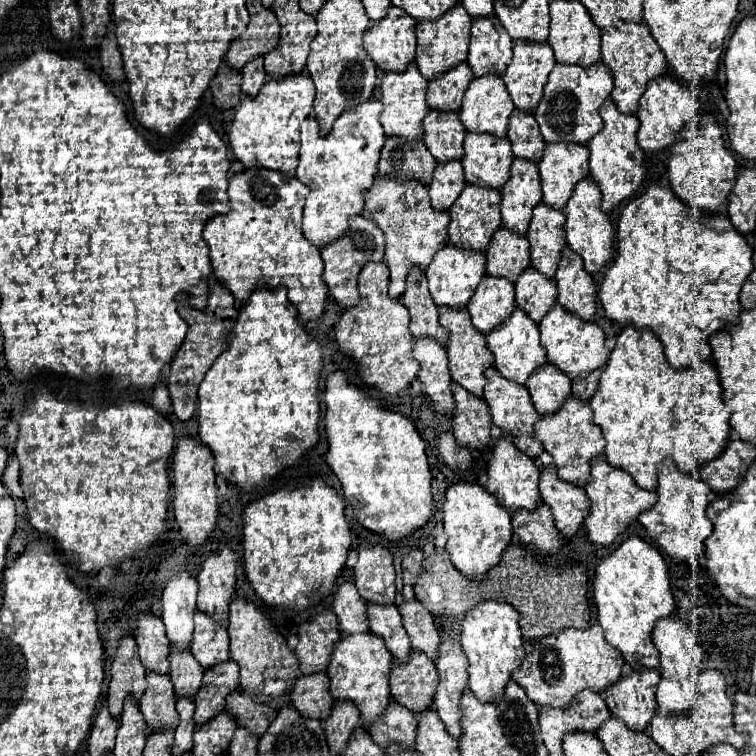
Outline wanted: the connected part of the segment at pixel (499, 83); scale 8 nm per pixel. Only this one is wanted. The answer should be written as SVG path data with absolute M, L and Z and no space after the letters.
M487 75L469 83L459 119L465 131L505 137L513 109L503 79L499 75Z

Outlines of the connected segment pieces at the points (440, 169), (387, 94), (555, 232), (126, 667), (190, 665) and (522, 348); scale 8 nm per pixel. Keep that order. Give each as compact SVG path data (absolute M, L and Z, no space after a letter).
M459 161L437 165L433 173L433 181L429 185L431 207L435 211L449 211L449 207L461 195L463 187L465 187L465 177L463 177L463 167Z
M411 63L407 67L407 71L403 71L403 73L385 73L383 75L383 81L381 81L381 103L383 103L381 125L385 129L385 135L403 137L407 141L423 139L423 117L429 113L429 107L425 103L425 93L427 93L427 81L419 73L415 63Z
M539 203L533 211L527 239L531 243L531 267L555 279L555 271L565 249L565 215L563 211Z
M123 637L119 641L117 655L111 665L111 683L107 693L109 713L117 719L123 713L125 697L141 699L145 693L145 669L137 657L137 645L133 637Z
M171 651L169 663L171 663L169 679L175 687L175 697L191 697L193 699L201 687L201 677L203 677L201 665L197 665L191 651L185 651L185 653Z
M515 309L513 315L501 327L487 335L487 347L495 357L495 369L505 379L515 381L519 385L525 385L531 373L535 373L545 363L545 349L539 343L539 329L521 309Z

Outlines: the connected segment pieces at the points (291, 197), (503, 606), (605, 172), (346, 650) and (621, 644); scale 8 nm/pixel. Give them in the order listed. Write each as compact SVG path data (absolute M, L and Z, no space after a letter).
M249 169L243 173L237 173L229 179L229 213L213 217L205 229L203 237L209 243L209 259L213 265L213 275L219 283L223 283L229 293L237 299L239 305L243 305L255 289L285 289L287 299L297 307L299 311L299 323L305 325L309 321L315 321L325 311L327 301L327 287L323 283L323 261L319 249L315 245L307 243L301 231L301 219L303 219L303 207L307 197L307 187L299 183L297 179L291 179L283 183L283 175L279 171L269 169Z
M487 601L471 609L461 623L461 645L469 659L467 687L483 703L499 703L515 669L519 669L525 649L519 627L519 613L505 601Z
M605 103L601 109L603 117L603 131L593 137L593 141L587 145L589 147L589 169L591 169L591 179L597 183L601 189L601 209L603 213L611 213L615 207L619 207L623 201L631 199L639 187L645 181L645 155L643 149L637 145L637 131L639 131L639 119L635 115L621 115L613 103Z
M357 633L357 635L343 635L341 641L335 645L331 663L327 669L327 675L331 679L331 695L337 701L351 701L357 705L361 713L361 727L367 729L367 725L379 721L379 717L385 713L387 705L391 703L389 693L389 673L391 673L391 653L383 645L383 639L379 639L373 633Z
M639 537L625 539L617 551L599 563L595 571L593 595L599 615L597 619L605 631L605 639L621 651L631 669L637 671L643 665L647 669L659 669L659 653L651 641L651 631L655 621L669 617L675 611L663 555Z

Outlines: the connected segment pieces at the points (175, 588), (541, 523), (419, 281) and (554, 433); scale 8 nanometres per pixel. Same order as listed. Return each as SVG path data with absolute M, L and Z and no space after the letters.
M177 573L165 587L161 605L163 605L163 625L171 647L177 651L189 649L193 641L193 615L197 599L197 581L187 573Z
M539 505L535 511L517 511L513 517L513 531L521 545L531 545L541 555L557 555L561 549L561 537L555 529L555 521L547 505Z
M411 269L407 277L407 291L401 303L409 309L409 315L411 315L409 329L415 339L431 337L441 345L449 341L447 329L439 325L439 311L437 311L437 305L431 301L429 289L427 289L427 277L421 269Z
M567 397L563 409L559 413L553 413L551 417L541 417L535 429L545 451L553 457L553 465L557 469L559 479L579 487L585 487L591 481L591 461L601 457L605 451L605 437L601 429L593 425L591 419L593 413L589 405L583 405L581 401Z

